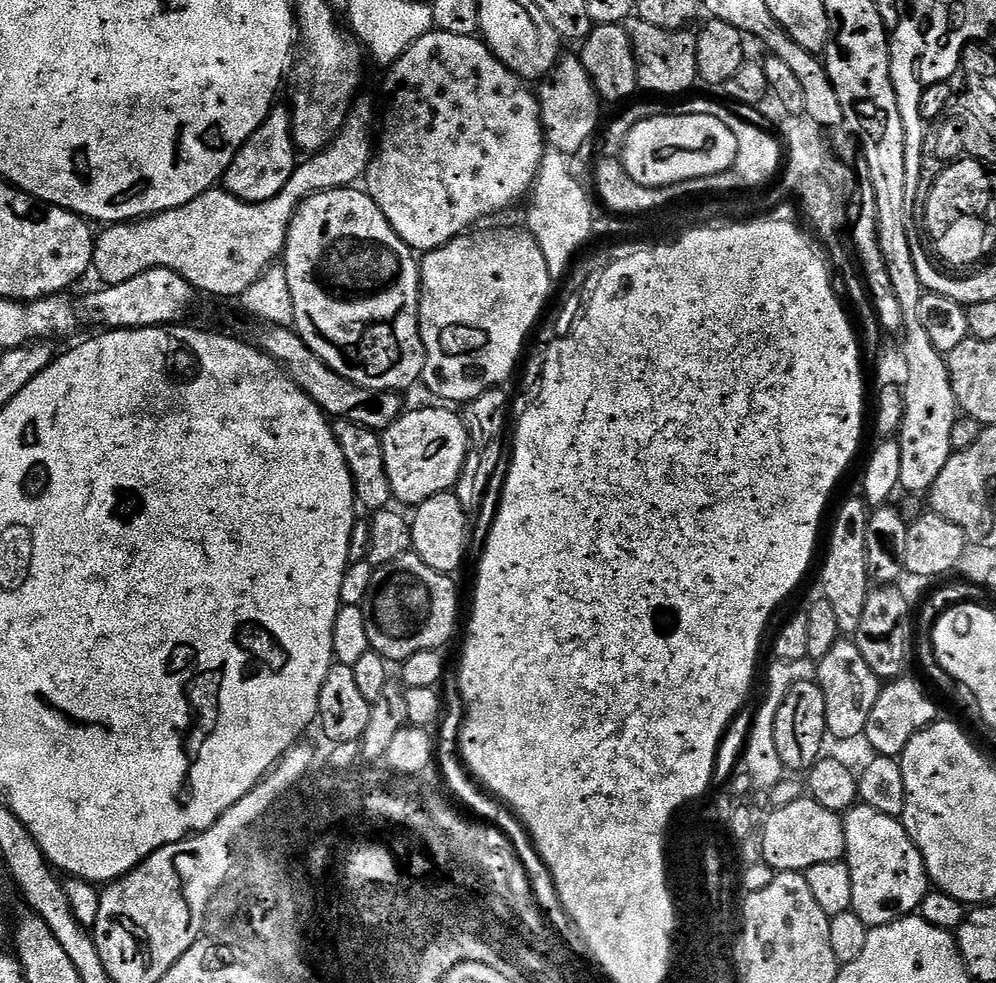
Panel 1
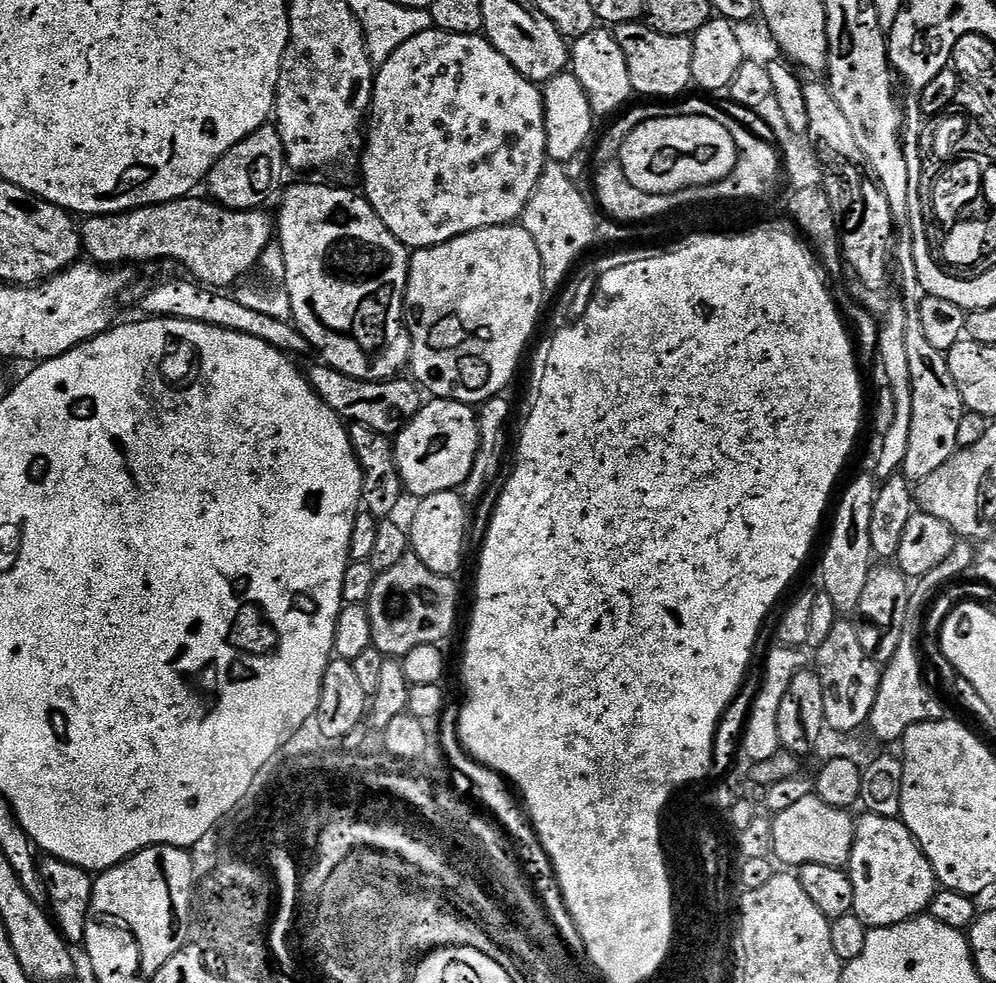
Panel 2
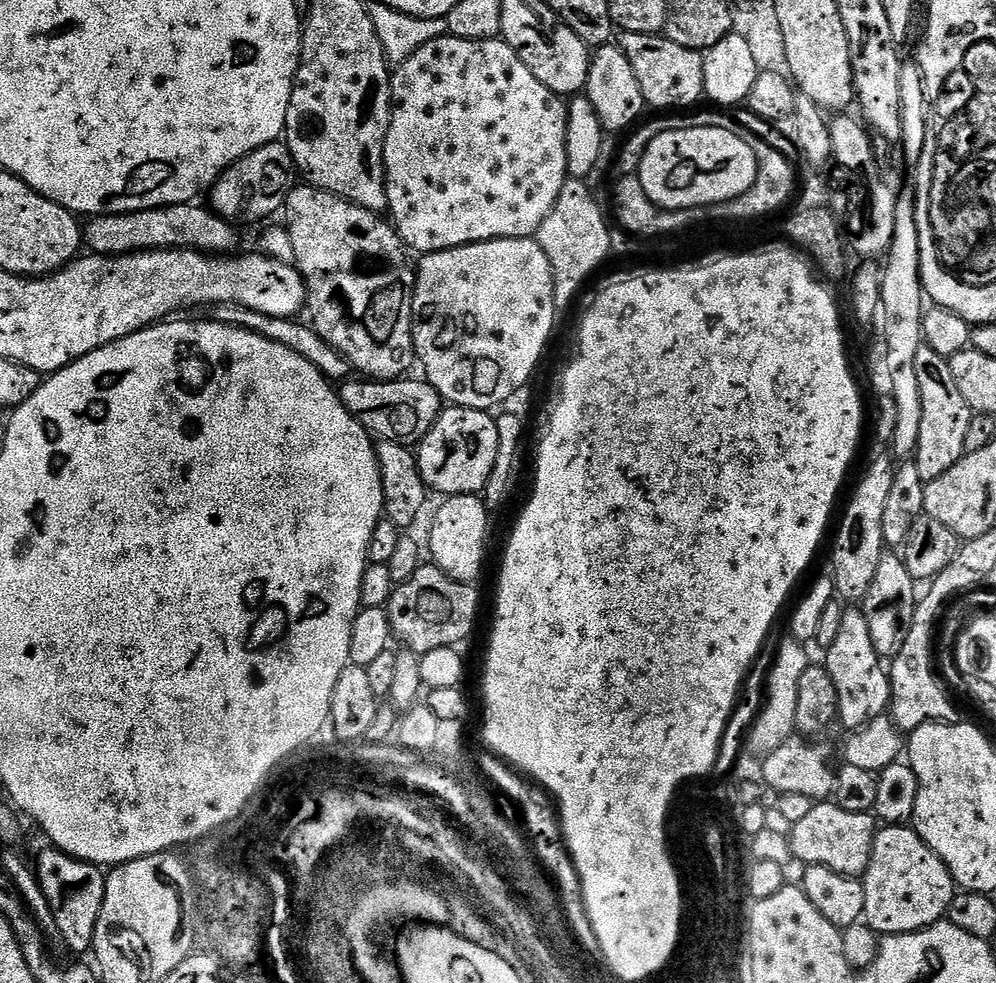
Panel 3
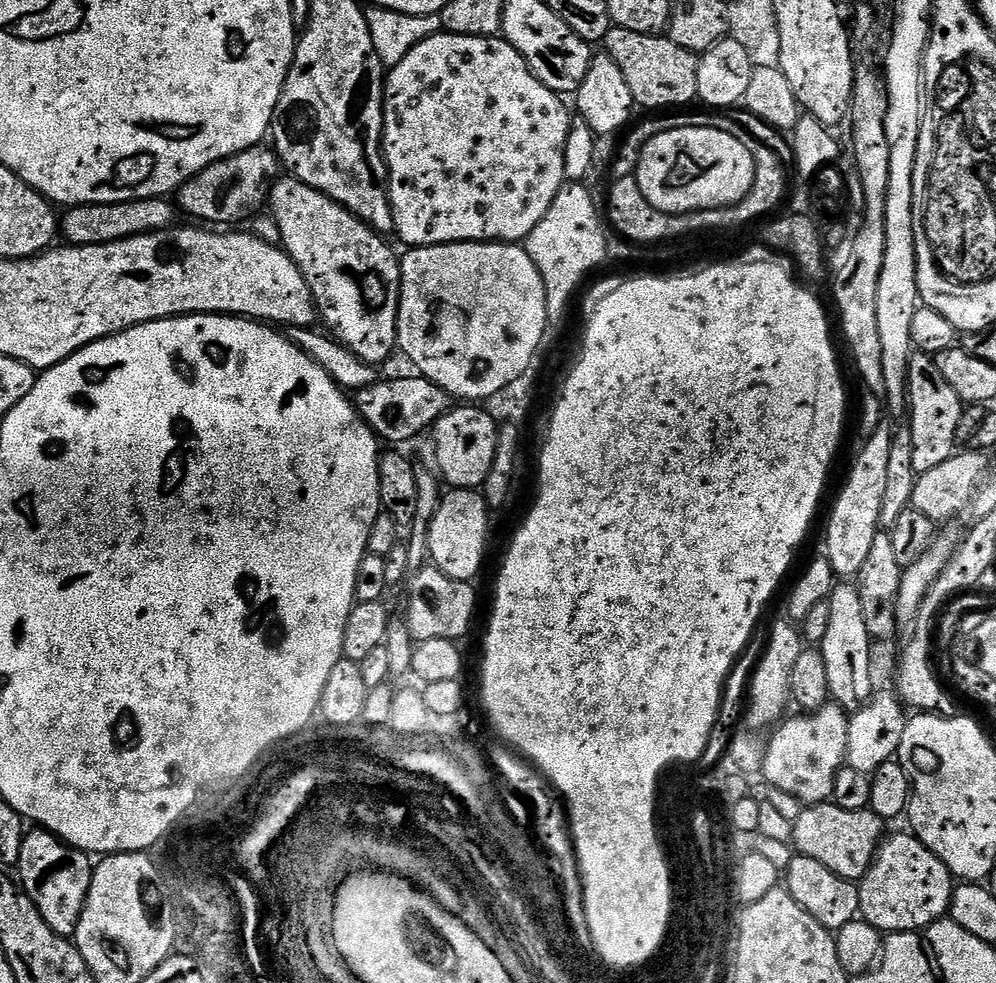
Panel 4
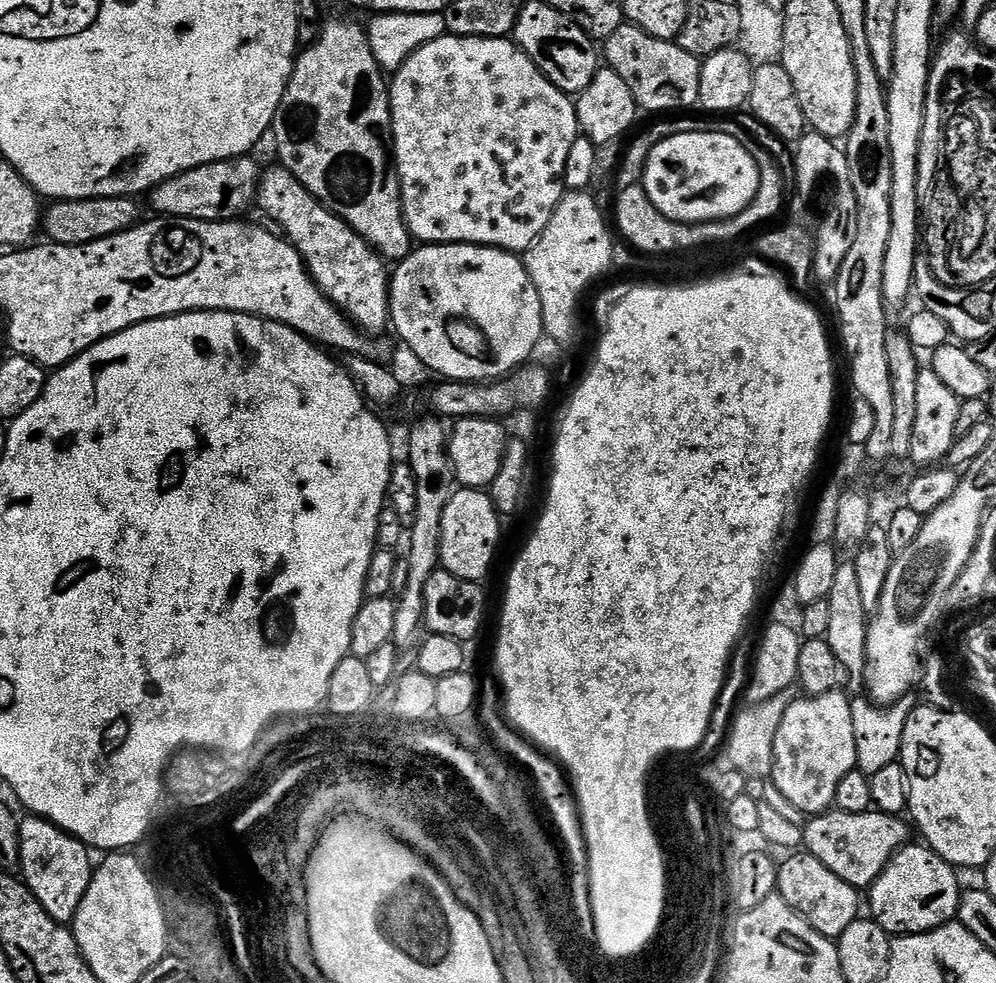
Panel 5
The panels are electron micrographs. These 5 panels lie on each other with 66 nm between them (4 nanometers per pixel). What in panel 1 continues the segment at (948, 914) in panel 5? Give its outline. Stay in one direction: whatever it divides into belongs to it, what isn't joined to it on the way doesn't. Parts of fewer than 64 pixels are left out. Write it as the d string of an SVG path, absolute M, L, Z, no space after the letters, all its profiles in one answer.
M859 802L843 813L842 819L846 834L844 855L854 886L852 911L856 912L858 918L862 918L862 922L866 922L869 928L886 926L890 922L901 920L904 916L919 913L920 903L930 891L930 881L922 854L908 831L904 829L903 823L895 816L882 814L882 810L874 810Z

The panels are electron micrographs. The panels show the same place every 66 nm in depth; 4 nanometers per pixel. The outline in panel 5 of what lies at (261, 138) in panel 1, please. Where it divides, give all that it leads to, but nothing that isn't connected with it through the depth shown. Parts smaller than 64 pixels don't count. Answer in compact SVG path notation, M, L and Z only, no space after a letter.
M251 155L237 156L235 160L219 160L198 166L189 172L178 174L158 187L152 189L150 199L157 217L173 220L234 220L243 217L248 207L253 207L256 198L256 187L260 185L262 175L261 165L252 161Z

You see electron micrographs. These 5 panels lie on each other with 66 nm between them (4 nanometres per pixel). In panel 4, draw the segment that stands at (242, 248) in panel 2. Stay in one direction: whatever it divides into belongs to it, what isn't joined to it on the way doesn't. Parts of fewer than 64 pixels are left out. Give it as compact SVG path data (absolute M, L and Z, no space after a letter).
M167 199L135 200L117 204L78 204L67 209L68 212L59 221L58 228L69 245L109 244L125 240L131 236L141 236L147 232L161 232L164 228L177 223L178 212L168 205Z

